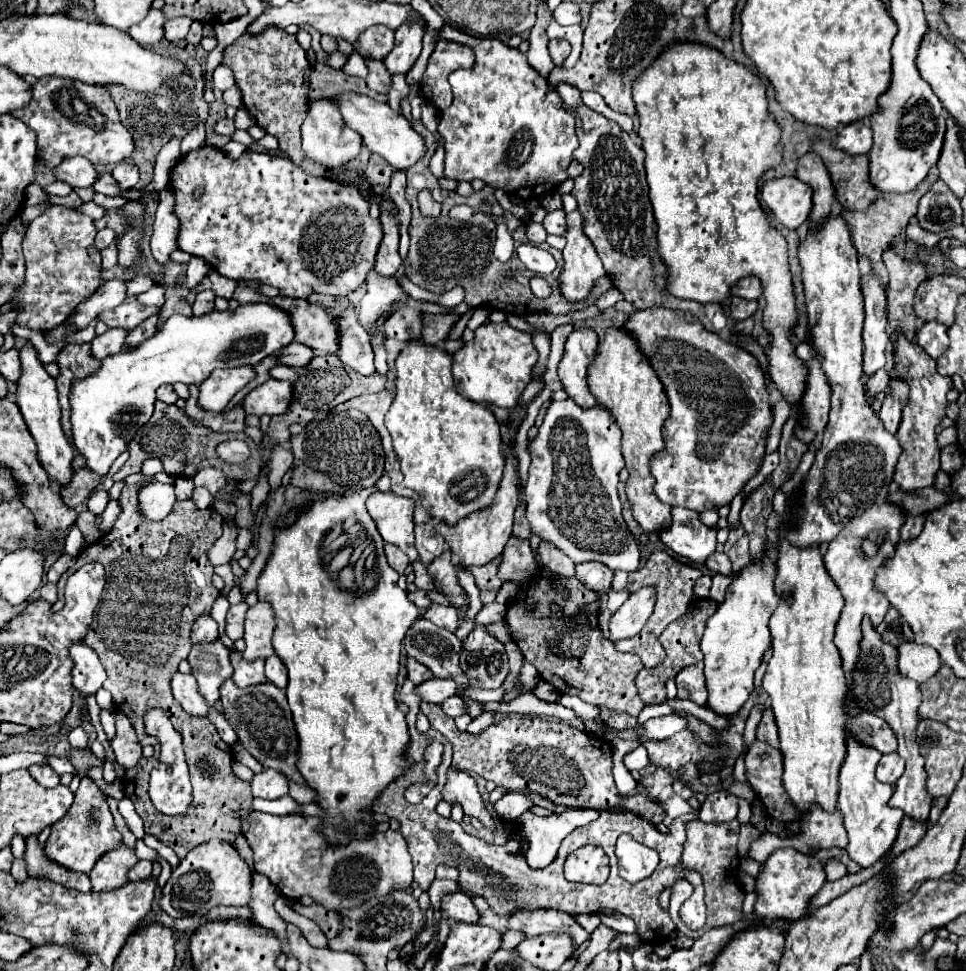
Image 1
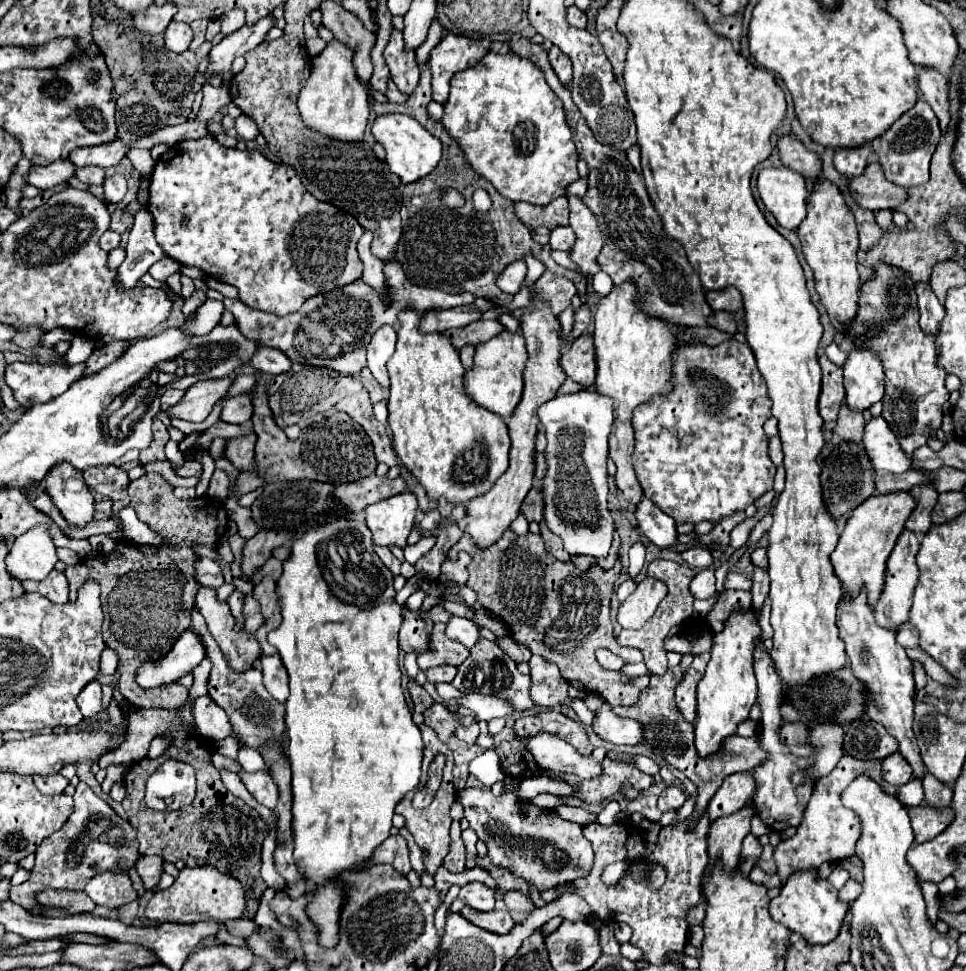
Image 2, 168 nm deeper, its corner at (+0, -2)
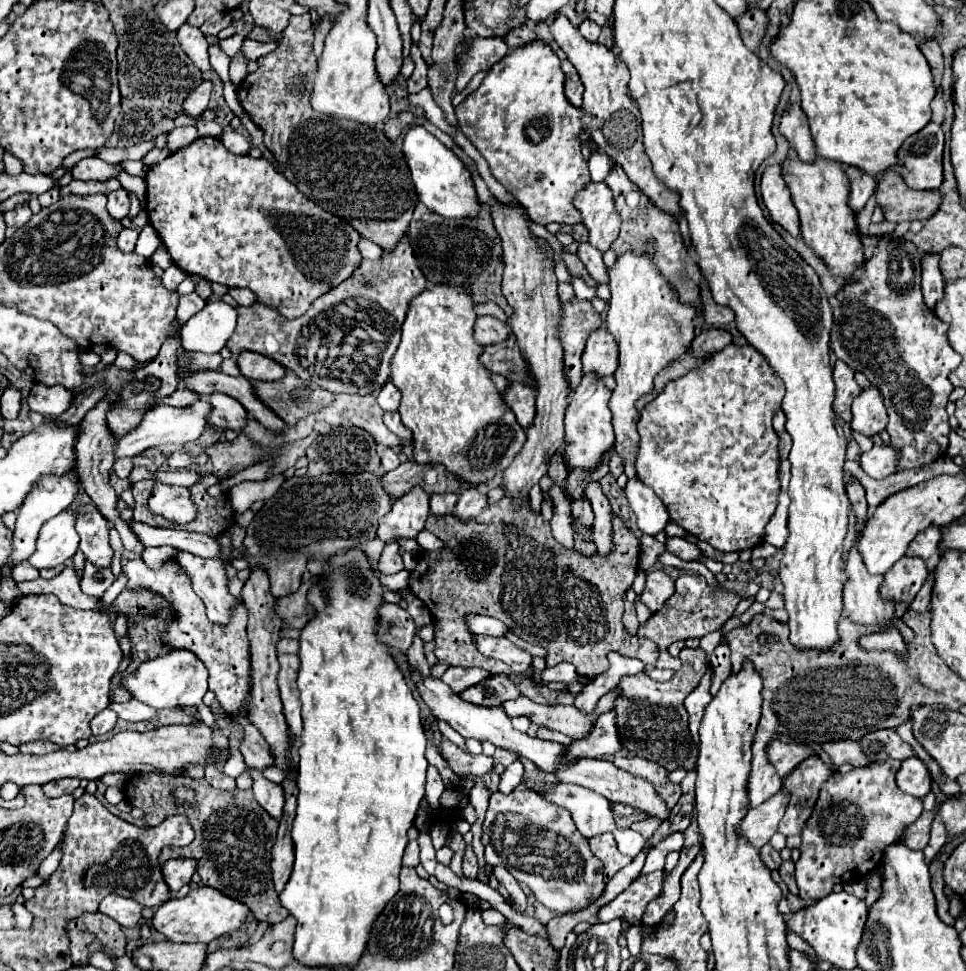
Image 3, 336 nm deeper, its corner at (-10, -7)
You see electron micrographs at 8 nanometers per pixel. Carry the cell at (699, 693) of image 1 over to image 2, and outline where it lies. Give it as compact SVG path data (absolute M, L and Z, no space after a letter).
M708 653L696 655L692 665L684 673L682 683L676 687L676 705L682 711L682 715L686 717L686 721L690 723L696 721L696 687L698 687L698 681L702 679L708 659L710 659Z

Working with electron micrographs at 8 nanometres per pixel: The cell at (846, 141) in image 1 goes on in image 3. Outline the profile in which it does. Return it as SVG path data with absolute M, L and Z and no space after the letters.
M846 168L846 174L850 178L850 194L848 194L848 206L858 214L868 198L874 194L874 188L876 188L876 180L868 174L864 174L862 170L856 170L856 168Z

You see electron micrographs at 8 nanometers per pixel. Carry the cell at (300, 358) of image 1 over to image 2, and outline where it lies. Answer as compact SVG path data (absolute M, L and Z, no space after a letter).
M260 347L258 353L254 355L254 359L250 361L252 367L256 367L260 373L266 375L278 375L284 373L292 367L292 359L284 357L284 353L280 349L270 349L270 347Z

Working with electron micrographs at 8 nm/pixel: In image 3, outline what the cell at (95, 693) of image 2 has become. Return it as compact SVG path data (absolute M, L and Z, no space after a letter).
M102 710L94 720L92 720L92 734L94 736L102 736L108 734L116 724L116 714L112 710Z

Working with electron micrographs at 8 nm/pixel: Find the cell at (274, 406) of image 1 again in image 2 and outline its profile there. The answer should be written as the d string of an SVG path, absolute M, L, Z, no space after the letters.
M242 393L242 395L236 395L236 397L226 399L222 403L222 415L220 415L220 419L226 421L226 423L242 425L242 423L252 419L252 413L254 413L252 395L250 393Z

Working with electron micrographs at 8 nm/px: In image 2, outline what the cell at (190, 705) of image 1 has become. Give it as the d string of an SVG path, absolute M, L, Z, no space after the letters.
M208 695L192 699L190 709L192 709L194 725L204 739L220 741L220 739L232 735L230 721L228 721L224 709L220 709Z

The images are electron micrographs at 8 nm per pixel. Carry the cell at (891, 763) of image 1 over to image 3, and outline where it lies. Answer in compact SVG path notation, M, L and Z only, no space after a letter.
M912 756L902 762L902 768L896 774L896 784L902 792L916 796L916 798L924 798L930 792L932 776L926 764L920 758Z

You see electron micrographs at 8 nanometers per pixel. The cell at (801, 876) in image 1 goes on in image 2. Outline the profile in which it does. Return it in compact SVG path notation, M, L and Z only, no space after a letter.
M818 869L798 871L786 879L786 883L780 889L780 895L770 899L770 915L776 923L782 923L790 931L796 931L802 937L806 937L808 943L822 945L838 935L838 929L848 911L848 903L840 903L836 899L836 893L838 891L826 879L818 877Z

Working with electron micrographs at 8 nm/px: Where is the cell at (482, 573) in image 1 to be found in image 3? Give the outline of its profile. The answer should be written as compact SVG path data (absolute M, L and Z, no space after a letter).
M510 496L498 500L496 504L490 504L484 512L468 520L456 518L454 512L448 512L444 516L430 514L426 520L426 530L434 532L444 542L444 550L422 552L416 556L418 564L410 572L408 588L412 586L412 592L426 604L434 618L434 654L440 662L448 662L450 666L480 666L491 674L505 673L515 680L527 678L526 673L516 674L503 662L482 656L476 650L472 643L474 635L466 626L468 614L482 614L502 620L522 640L526 638L530 644L546 648L548 666L554 666L558 662L570 662L576 666L578 674L586 678L596 678L604 670L608 670L608 652L640 658L650 666L658 660L657 645L650 639L628 634L622 624L622 594L632 586L636 578L640 554L640 540L624 524L622 518L612 516L612 550L606 558L602 558L598 552L594 556L584 556L574 548L558 544L550 532L550 522L546 522L540 514L534 514L528 500L518 506L512 502Z

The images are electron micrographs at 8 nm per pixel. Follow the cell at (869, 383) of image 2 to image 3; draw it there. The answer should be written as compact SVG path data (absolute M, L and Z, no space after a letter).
M870 386L868 390L862 390L862 394L852 404L852 430L862 436L876 436L880 434L888 424L886 406L882 402L882 394L876 386Z

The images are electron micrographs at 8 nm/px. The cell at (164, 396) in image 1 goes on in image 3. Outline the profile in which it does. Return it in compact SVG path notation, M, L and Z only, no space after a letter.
M178 388L174 394L166 396L162 402L168 406L174 406L174 408L184 408L184 406L190 406L192 402L196 402L198 398L200 398L198 394L192 394L190 390L184 390L184 388Z

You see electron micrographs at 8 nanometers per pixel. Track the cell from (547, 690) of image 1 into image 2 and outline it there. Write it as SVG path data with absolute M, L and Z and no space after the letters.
M480 637L476 641L476 645L470 649L470 655L466 657L466 661L462 665L458 665L458 673L452 681L452 685L456 685L460 691L468 693L468 691L476 691L482 695L494 695L498 699L510 701L514 707L514 715L522 715L526 711L532 711L534 707L538 707L532 697L530 697L530 689L532 689L532 681L530 675L522 675L516 669L516 663L490 639Z

